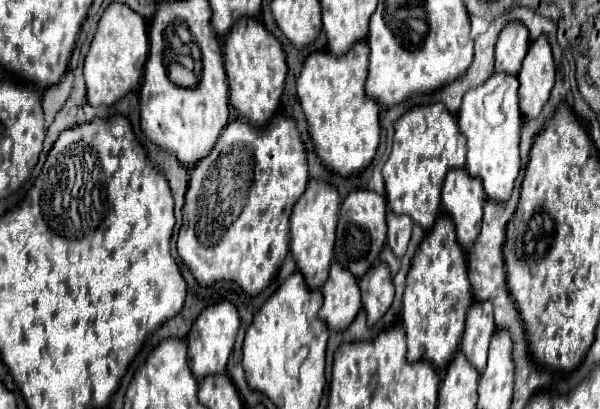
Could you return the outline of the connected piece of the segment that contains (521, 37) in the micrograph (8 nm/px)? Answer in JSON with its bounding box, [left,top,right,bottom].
[496,22,530,74]

